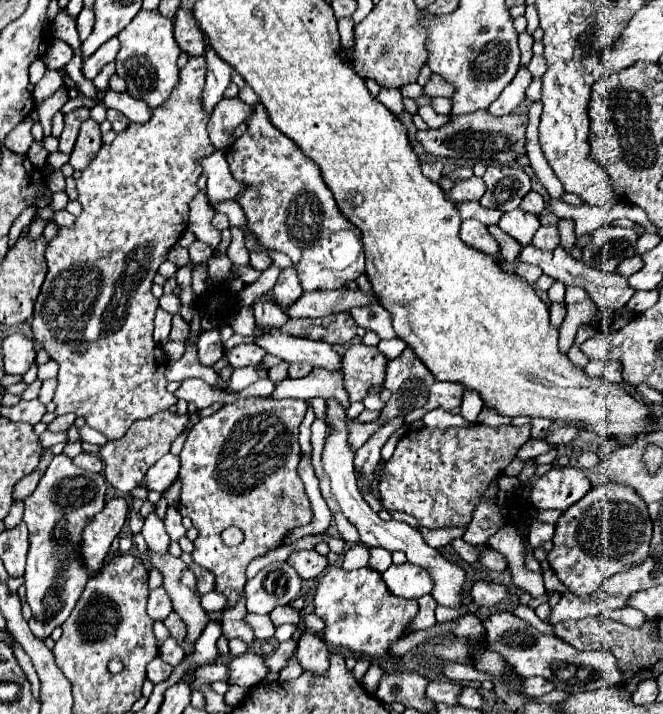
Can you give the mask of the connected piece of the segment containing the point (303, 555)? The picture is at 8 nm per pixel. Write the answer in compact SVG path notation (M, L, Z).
M299 550L287 558L287 564L295 568L295 572L303 580L311 580L317 578L327 568L327 558L317 554L315 550Z

